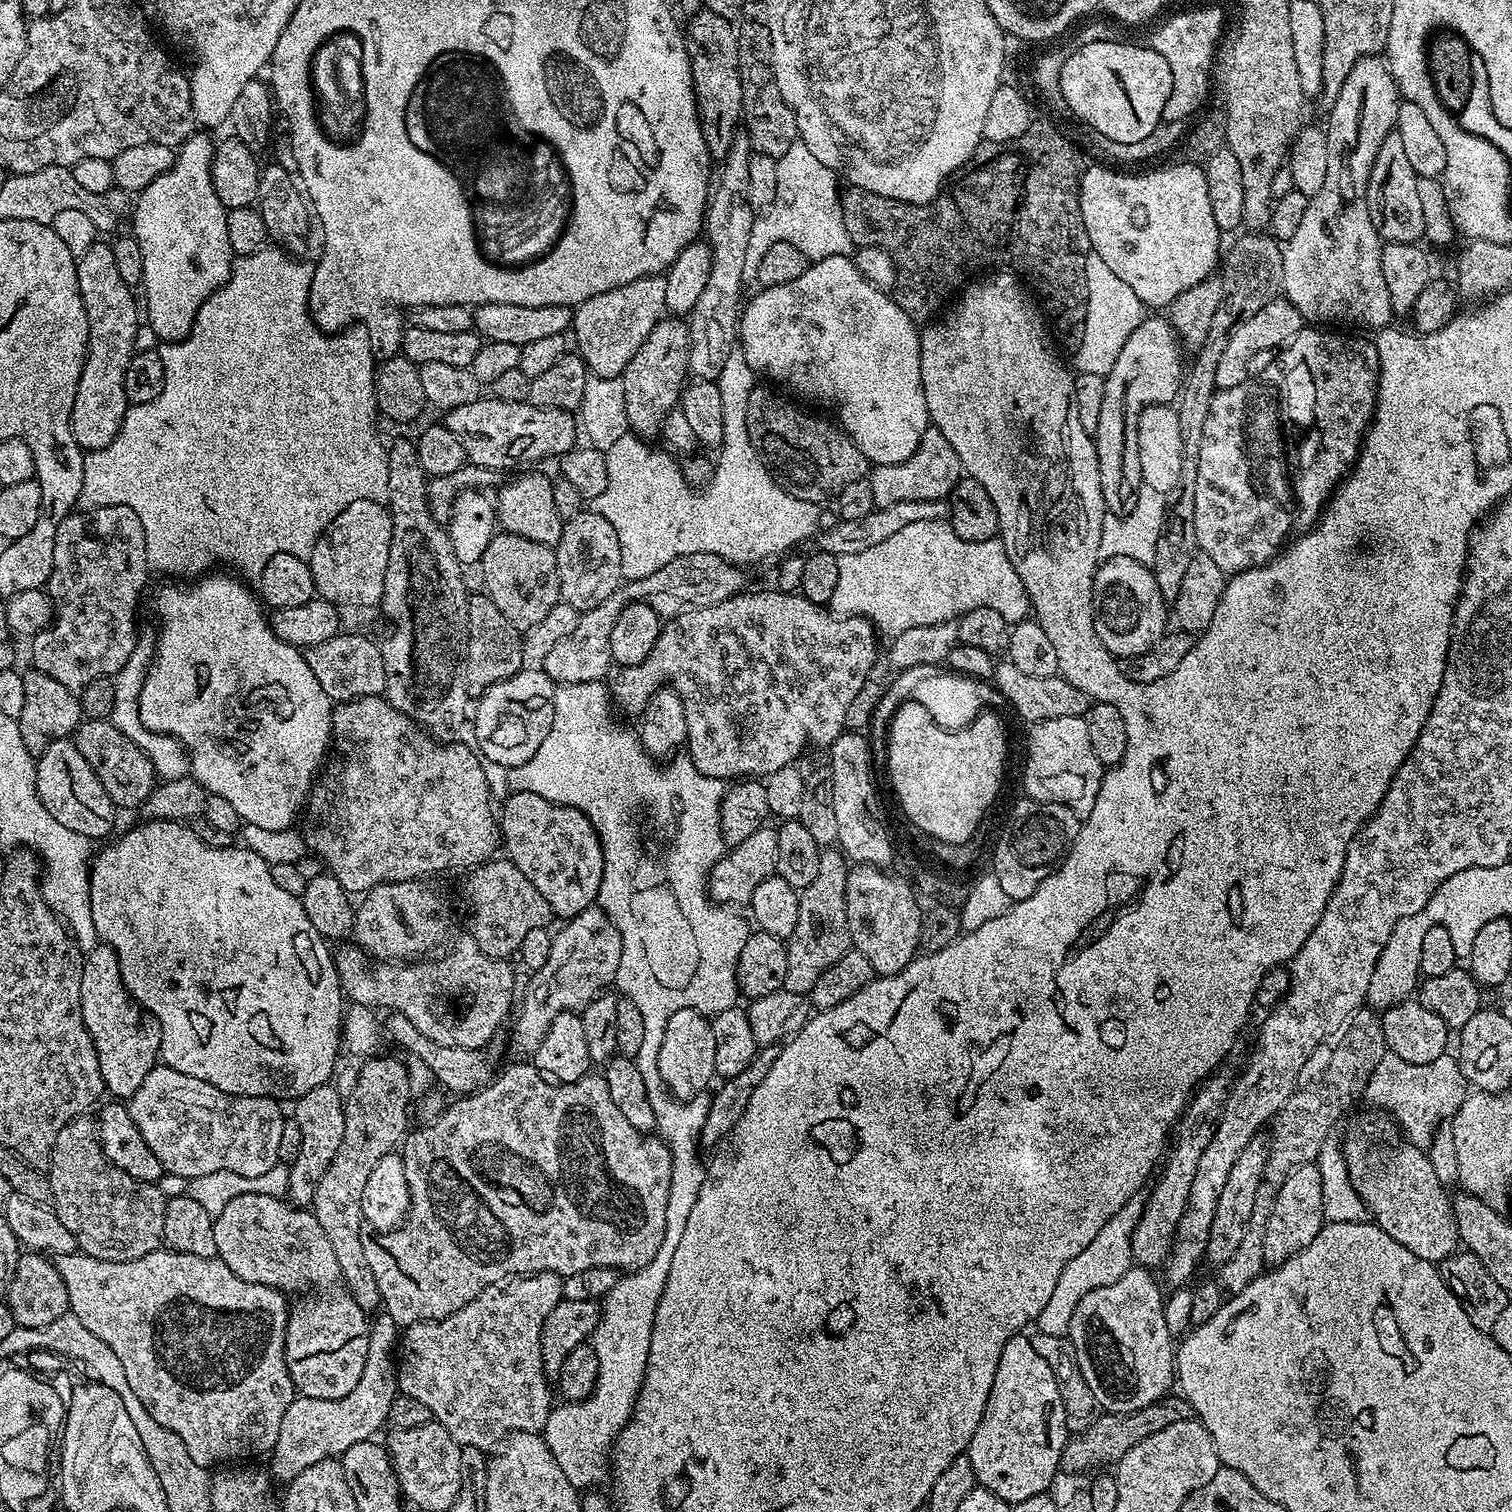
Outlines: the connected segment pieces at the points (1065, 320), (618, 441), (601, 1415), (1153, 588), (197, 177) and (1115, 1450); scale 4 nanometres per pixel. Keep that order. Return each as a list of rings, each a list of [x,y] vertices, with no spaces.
[[[1036,118],[1022,138],[1010,142],[984,140],[980,143],[976,153],[929,204],[907,204],[870,190],[848,186],[843,189],[840,205],[846,232],[856,248],[878,246],[894,258],[898,289],[894,299],[904,315],[914,322],[931,321],[977,274],[1007,270],[1019,276],[1034,293],[1059,343],[1076,346],[1084,333],[1088,309],[1086,258],[1092,251],[1090,234],[1080,209],[1081,175],[1081,165],[1076,165],[1075,146],[1050,121]]]
[[[733,354],[730,358],[726,358],[726,366],[722,366],[722,370],[720,371],[718,377],[718,383],[720,385],[720,393],[722,394],[722,402],[724,403],[724,443],[720,445],[718,449],[718,455],[720,458],[715,461],[716,473],[714,474],[714,480],[709,483],[705,488],[701,488],[699,490],[692,487],[691,484],[686,482],[686,478],[683,477],[683,472],[680,469],[679,463],[673,458],[673,453],[671,451],[668,452],[659,452],[656,448],[650,448],[641,437],[635,434],[629,434],[630,429],[628,426],[628,419],[626,418],[626,386],[624,385],[623,379],[618,376],[611,376],[610,378],[602,378],[601,376],[593,376],[589,375],[588,381],[586,382],[586,394],[582,394],[582,402],[580,403],[580,407],[578,409],[578,425],[576,427],[576,443],[579,447],[589,448],[590,450],[598,450],[599,452],[604,453],[604,457],[606,458],[606,470],[608,471],[608,485],[606,486],[606,490],[602,494],[598,494],[598,498],[594,502],[594,510],[598,514],[602,514],[602,518],[606,518],[610,522],[610,526],[614,526],[614,530],[618,530],[618,532],[636,532],[636,560],[632,560],[632,564],[658,564],[660,567],[666,566],[666,562],[670,562],[674,558],[678,558],[679,556],[689,556],[690,554],[718,554],[722,559],[726,559],[727,556],[732,556],[732,540],[768,540],[768,552],[773,552],[775,557],[779,557],[781,554],[787,553],[789,550],[787,548],[792,548],[795,544],[800,544],[803,540],[808,540],[817,535],[818,529],[821,527],[820,524],[820,511],[822,511],[821,505],[815,504],[814,502],[810,502],[809,500],[803,500],[802,498],[794,498],[794,494],[790,494],[784,489],[780,484],[776,483],[775,476],[772,475],[771,472],[768,471],[768,465],[764,463],[764,459],[759,456],[756,452],[756,447],[754,446],[754,442],[750,442],[750,430],[746,430],[746,402],[750,402],[750,394],[752,393],[752,389],[757,387],[758,384],[758,376],[757,373],[752,371],[752,367],[748,365],[746,362],[746,358],[742,354]]]
[[[595,680],[594,682],[578,682],[577,684],[565,684],[557,687],[556,697],[554,698],[554,722],[552,723],[550,734],[546,734],[546,738],[542,738],[542,746],[538,746],[538,754],[534,754],[534,758],[530,758],[530,762],[518,766],[511,773],[512,792],[538,794],[542,798],[546,798],[555,804],[565,804],[568,808],[578,809],[578,811],[586,813],[586,815],[592,819],[592,824],[600,836],[600,845],[604,851],[604,873],[602,874],[602,886],[600,887],[598,897],[598,907],[612,919],[618,930],[618,934],[622,938],[622,958],[618,962],[618,970],[616,971],[614,984],[615,987],[620,987],[619,995],[623,997],[623,999],[634,1002],[634,1006],[638,1006],[638,1010],[642,1013],[642,1023],[645,1029],[642,1050],[638,1050],[638,1054],[634,1059],[638,1071],[642,1074],[643,1081],[646,1084],[646,1093],[649,1094],[649,1102],[653,1106],[656,1128],[664,1143],[667,1144],[670,1150],[670,1158],[672,1159],[672,1165],[670,1166],[670,1194],[668,1195],[668,1205],[666,1206],[666,1228],[662,1234],[662,1246],[658,1246],[658,1254],[654,1254],[654,1258],[650,1258],[650,1262],[646,1262],[646,1266],[642,1266],[637,1272],[621,1275],[619,1282],[614,1286],[614,1290],[610,1290],[610,1294],[606,1294],[600,1304],[600,1321],[596,1323],[596,1329],[593,1330],[590,1337],[594,1354],[598,1354],[598,1382],[594,1386],[592,1393],[590,1393],[585,1400],[557,1403],[555,1407],[553,1407],[551,1414],[548,1415],[548,1421],[542,1433],[546,1446],[550,1446],[550,1454],[554,1454],[554,1460],[558,1462],[558,1466],[562,1466],[562,1474],[566,1474],[566,1479],[570,1481],[570,1486],[574,1486],[578,1490],[587,1489],[589,1485],[591,1485],[588,1483],[590,1483],[595,1476],[607,1477],[609,1475],[610,1449],[616,1442],[616,1435],[620,1433],[621,1430],[626,1427],[628,1421],[632,1419],[632,1408],[636,1405],[636,1399],[640,1393],[641,1386],[644,1384],[644,1375],[648,1369],[650,1340],[654,1334],[654,1320],[656,1318],[658,1304],[662,1298],[662,1292],[666,1290],[666,1282],[670,1278],[670,1266],[672,1265],[674,1254],[678,1247],[678,1241],[682,1238],[686,1221],[690,1219],[690,1210],[694,1207],[694,1202],[698,1202],[698,1190],[702,1186],[706,1175],[705,1165],[702,1163],[702,1160],[700,1164],[699,1158],[696,1157],[696,1148],[699,1149],[701,1147],[700,1131],[706,1122],[706,1114],[708,1113],[708,1103],[710,1100],[709,1097],[704,1094],[696,1096],[693,1100],[677,1100],[660,1080],[658,1050],[662,1046],[662,1038],[666,1034],[666,1022],[670,1022],[670,1014],[674,1014],[683,1008],[693,1008],[705,1014],[715,1014],[727,1008],[731,1008],[737,1003],[738,985],[736,982],[736,967],[738,966],[738,958],[742,954],[742,946],[746,946],[750,935],[749,921],[747,919],[744,921],[743,918],[736,913],[739,911],[715,903],[712,897],[708,895],[708,876],[712,872],[713,866],[724,857],[726,851],[726,845],[722,838],[722,830],[720,829],[720,806],[724,803],[724,797],[726,795],[725,781],[719,780],[718,778],[710,778],[706,774],[699,772],[694,766],[692,759],[686,754],[673,755],[671,759],[664,763],[657,762],[644,748],[639,735],[637,735],[633,729],[631,732],[626,725],[619,724],[619,722],[612,717],[612,712],[614,713],[614,708],[610,703],[607,683]]]
[[[1121,556],[1110,558],[1097,567],[1092,587],[1092,609],[1094,610],[1094,630],[1098,630],[1098,638],[1102,638],[1102,646],[1106,646],[1106,650],[1110,650],[1117,658],[1137,656],[1150,650],[1164,637],[1170,624],[1170,608],[1162,598],[1162,590],[1158,590],[1158,582],[1154,582],[1151,567],[1134,558]]]
[[[193,134],[190,139],[185,140],[175,153],[172,165],[168,167],[158,178],[154,178],[154,182],[150,182],[150,186],[146,186],[138,193],[134,200],[134,207],[130,212],[130,228],[131,235],[135,236],[138,246],[142,250],[142,289],[144,288],[144,300],[142,296],[142,304],[148,307],[148,316],[146,312],[146,324],[152,327],[152,332],[157,336],[157,341],[171,342],[173,340],[181,340],[187,332],[192,328],[194,318],[198,314],[198,310],[210,297],[212,297],[218,289],[220,289],[226,281],[228,275],[232,272],[234,263],[234,253],[230,246],[230,238],[226,235],[226,209],[222,206],[222,202],[218,202],[218,194],[214,194],[214,182],[212,181],[212,158],[210,155],[210,144],[208,148],[208,140],[204,134]]]
[[[1169,1394],[1156,1404],[1146,1406],[1137,1412],[1123,1414],[1100,1414],[1087,1425],[1085,1432],[1071,1437],[1060,1459],[1061,1469],[1068,1472],[1084,1472],[1095,1464],[1115,1465],[1142,1438],[1150,1438],[1150,1434],[1158,1434],[1158,1430],[1166,1430],[1166,1426],[1174,1426],[1174,1422],[1186,1422],[1193,1419],[1194,1413],[1190,1402],[1180,1394]]]

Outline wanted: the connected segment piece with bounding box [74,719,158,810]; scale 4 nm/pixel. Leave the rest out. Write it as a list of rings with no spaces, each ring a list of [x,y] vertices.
[[[111,719],[84,720],[74,733],[74,743],[78,754],[82,754],[86,762],[90,762],[90,770],[98,774],[98,782],[102,782],[106,794],[110,794],[117,809],[139,809],[152,795],[158,777],[150,758],[133,740],[126,738],[122,730],[115,728]]]

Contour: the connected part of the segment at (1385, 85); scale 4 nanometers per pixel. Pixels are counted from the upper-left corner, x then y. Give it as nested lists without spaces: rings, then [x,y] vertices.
[[[1377,55],[1367,56],[1355,63],[1350,76],[1342,84],[1338,98],[1332,101],[1328,126],[1324,131],[1329,147],[1326,182],[1318,194],[1310,197],[1306,214],[1294,238],[1283,245],[1284,290],[1283,295],[1297,308],[1308,322],[1337,320],[1340,324],[1361,324],[1364,328],[1379,330],[1393,323],[1392,299],[1382,278],[1382,241],[1376,230],[1373,205],[1368,203],[1368,183],[1374,160],[1382,142],[1395,131],[1397,112],[1402,103],[1396,80],[1387,63]]]

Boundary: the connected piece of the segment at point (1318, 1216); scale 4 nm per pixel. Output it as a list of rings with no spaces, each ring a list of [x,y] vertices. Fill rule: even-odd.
[[[1315,1163],[1299,1164],[1282,1182],[1278,1198],[1274,1198],[1274,1210],[1266,1222],[1266,1242],[1264,1243],[1264,1263],[1275,1266],[1286,1262],[1294,1254],[1301,1252],[1314,1238],[1318,1238],[1326,1221],[1322,1210],[1322,1174],[1318,1174]]]

